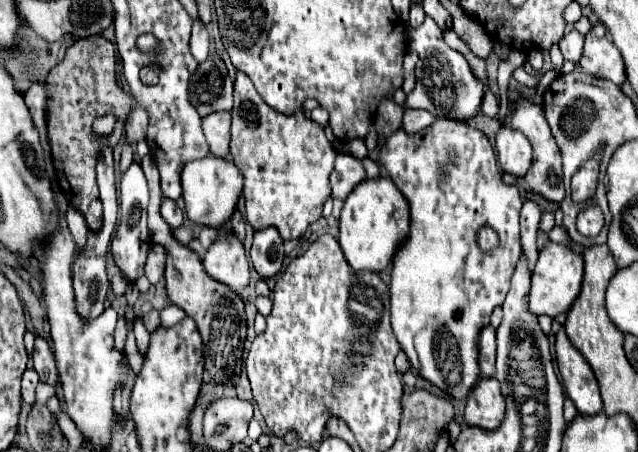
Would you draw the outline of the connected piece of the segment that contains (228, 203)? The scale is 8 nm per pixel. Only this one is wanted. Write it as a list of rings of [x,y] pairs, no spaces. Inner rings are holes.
[[[214,154],[186,162],[180,170],[180,180],[182,180],[182,198],[186,202],[188,218],[200,226],[212,226],[212,228],[218,228],[220,224],[230,220],[244,184],[238,168],[230,160],[218,158]]]

